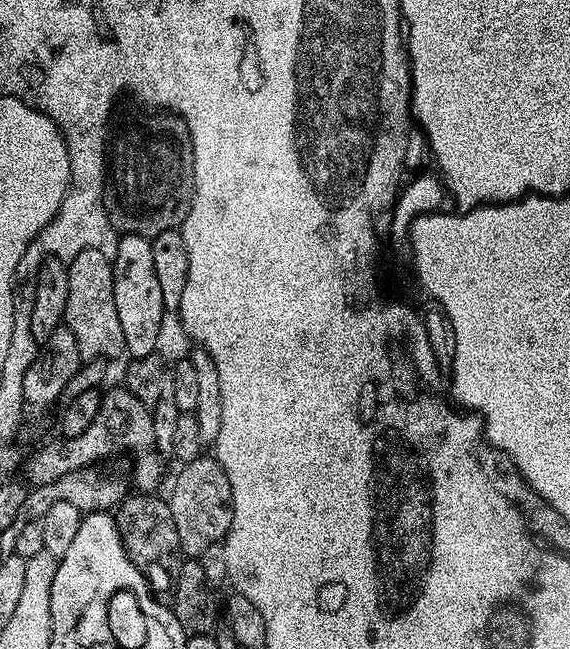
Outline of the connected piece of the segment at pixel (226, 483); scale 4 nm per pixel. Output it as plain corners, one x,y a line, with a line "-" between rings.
201,454
179,470
167,502
174,514
174,526
178,526
181,553
188,558
199,558
210,546
221,543
232,525
230,478
226,478
226,470
222,470
212,454

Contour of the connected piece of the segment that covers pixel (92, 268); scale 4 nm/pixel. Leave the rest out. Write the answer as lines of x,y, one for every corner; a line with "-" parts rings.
82,250
82,254
68,264
68,293
62,324
74,334
81,361
102,359
112,362
115,356
125,355
122,326
118,323
118,309
114,307
112,260
107,251

